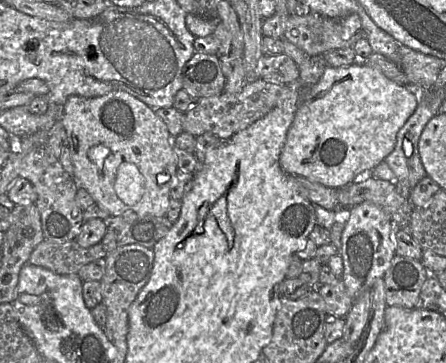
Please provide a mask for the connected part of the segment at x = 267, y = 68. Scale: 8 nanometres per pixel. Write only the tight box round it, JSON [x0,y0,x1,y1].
[257,53,300,84]

